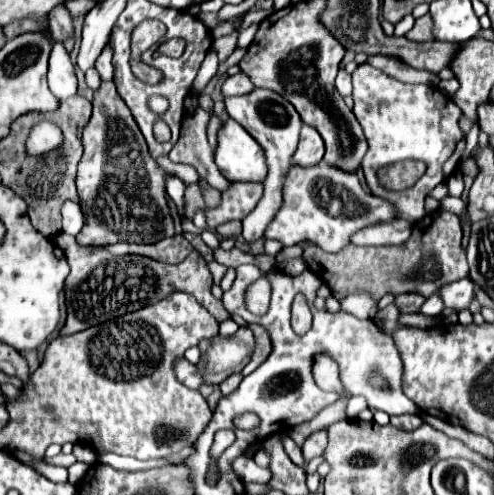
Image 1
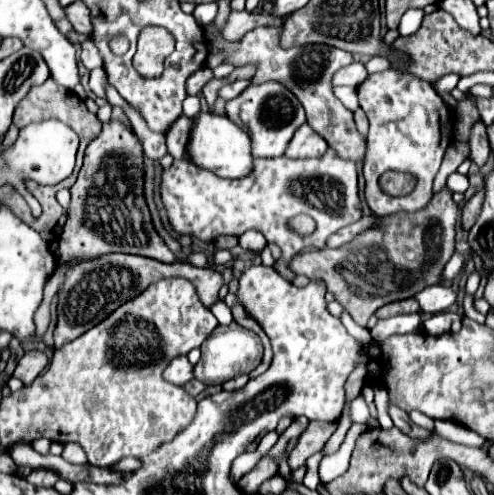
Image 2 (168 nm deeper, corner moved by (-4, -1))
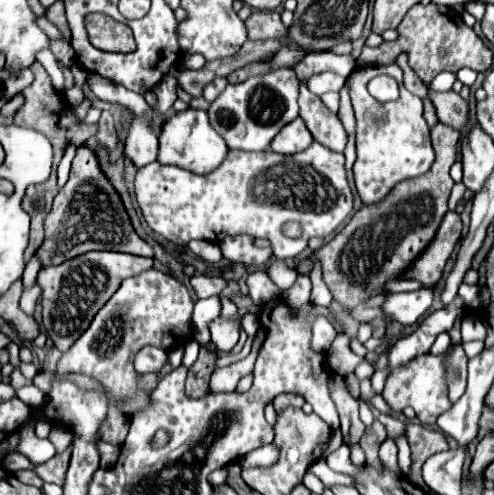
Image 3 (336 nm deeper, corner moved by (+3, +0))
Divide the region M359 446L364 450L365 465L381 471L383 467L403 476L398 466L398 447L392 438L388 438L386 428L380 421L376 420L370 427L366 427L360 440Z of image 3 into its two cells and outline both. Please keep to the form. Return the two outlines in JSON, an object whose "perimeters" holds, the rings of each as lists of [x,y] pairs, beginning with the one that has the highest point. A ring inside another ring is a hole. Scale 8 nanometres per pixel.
{"perimeters":[[[[376,420],[370,427],[366,427],[364,434],[360,440],[359,446],[364,450],[365,454],[365,465],[381,471],[383,464],[379,458],[379,449],[382,443],[388,438],[386,434],[386,428],[380,421]]],[[[386,438],[380,446],[378,454],[383,467],[386,467],[398,476],[403,476],[402,470],[398,466],[398,447],[392,438]]]]}

